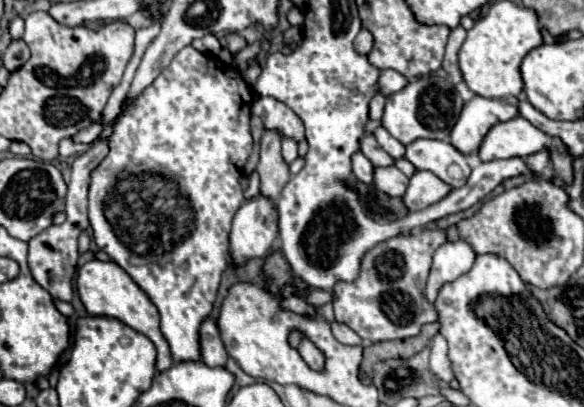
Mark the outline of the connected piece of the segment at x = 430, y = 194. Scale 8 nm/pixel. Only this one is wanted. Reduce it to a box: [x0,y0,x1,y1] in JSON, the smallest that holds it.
[402,170,452,212]

